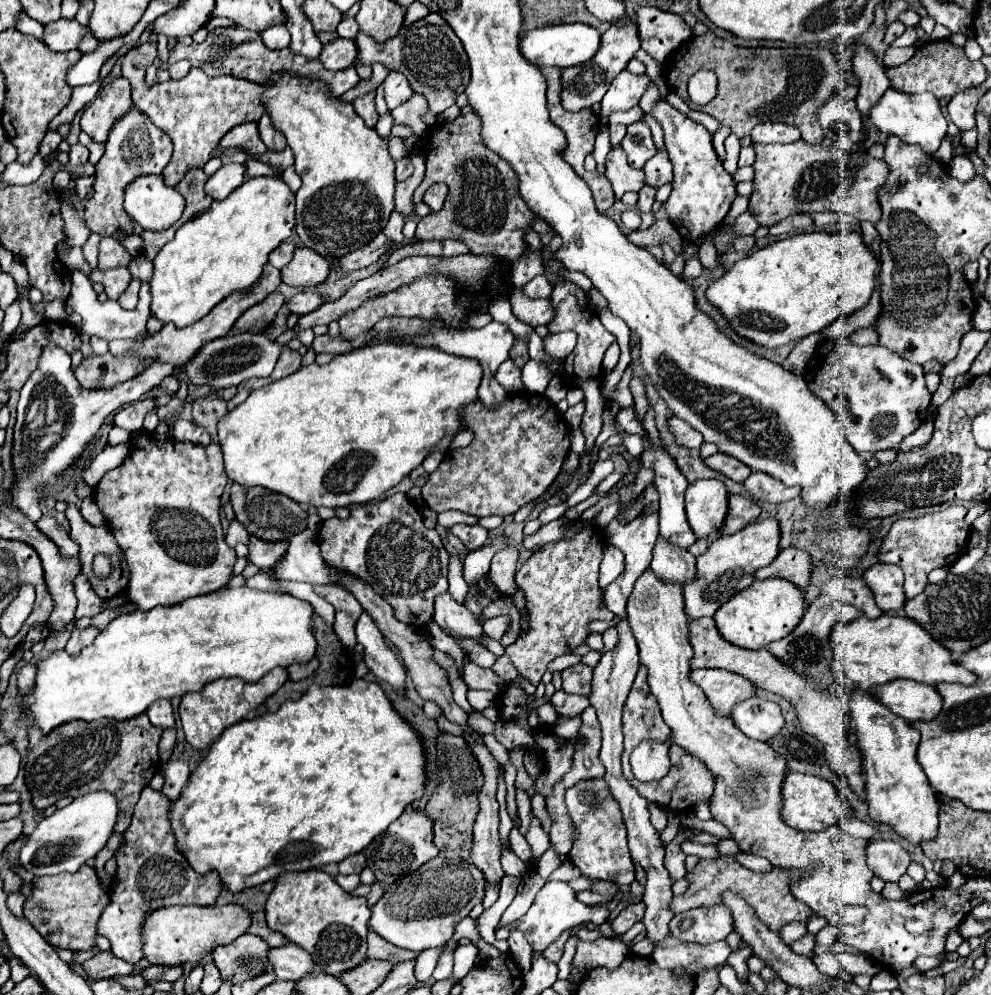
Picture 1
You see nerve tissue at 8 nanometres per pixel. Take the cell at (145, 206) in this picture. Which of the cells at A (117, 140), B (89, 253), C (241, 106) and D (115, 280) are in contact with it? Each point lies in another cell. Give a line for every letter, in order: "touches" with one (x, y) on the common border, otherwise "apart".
A: touches (124, 188)
B: apart
C: touches (165, 183)
D: apart

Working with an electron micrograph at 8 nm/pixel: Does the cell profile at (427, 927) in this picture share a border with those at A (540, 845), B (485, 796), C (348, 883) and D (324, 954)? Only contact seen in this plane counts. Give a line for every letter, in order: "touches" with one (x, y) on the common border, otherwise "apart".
A: apart
B: touches (479, 868)
C: apart
D: touches (369, 918)

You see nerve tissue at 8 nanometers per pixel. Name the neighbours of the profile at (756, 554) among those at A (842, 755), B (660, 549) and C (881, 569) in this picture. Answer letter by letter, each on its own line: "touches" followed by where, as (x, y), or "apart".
A: touches (701, 617)
B: touches (696, 574)
C: apart

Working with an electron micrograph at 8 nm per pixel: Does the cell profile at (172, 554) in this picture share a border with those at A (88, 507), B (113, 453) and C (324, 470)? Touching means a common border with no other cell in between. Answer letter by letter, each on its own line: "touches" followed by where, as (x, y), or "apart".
A: touches (100, 510)
B: touches (115, 467)
C: touches (223, 460)

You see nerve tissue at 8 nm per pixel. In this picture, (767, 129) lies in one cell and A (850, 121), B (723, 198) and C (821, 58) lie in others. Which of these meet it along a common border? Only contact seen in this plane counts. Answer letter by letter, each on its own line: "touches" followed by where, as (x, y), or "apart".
A: apart
B: apart
C: touches (781, 122)

